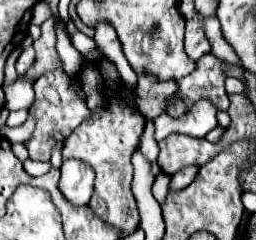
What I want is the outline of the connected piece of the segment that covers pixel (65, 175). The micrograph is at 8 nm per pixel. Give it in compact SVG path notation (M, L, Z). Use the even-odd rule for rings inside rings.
M67 159L63 163L59 189L73 205L85 205L91 199L93 181L95 181L95 171L91 169L89 163L79 159Z

